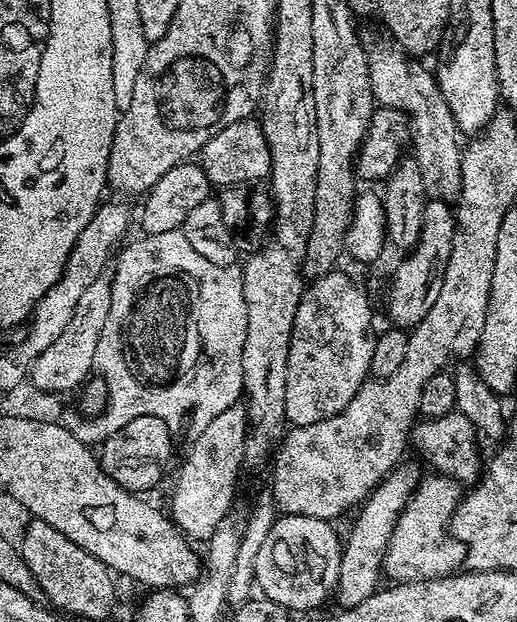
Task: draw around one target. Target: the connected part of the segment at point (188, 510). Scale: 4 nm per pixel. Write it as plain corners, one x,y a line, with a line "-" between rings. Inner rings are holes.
238,403
202,426
203,434
192,443
191,450
179,469
175,494
171,497
171,509
169,508
171,520
188,538
212,537
219,524
228,520
230,513
227,512
235,501
235,484
239,481
239,472
244,472
245,469
243,456
248,432
247,406

